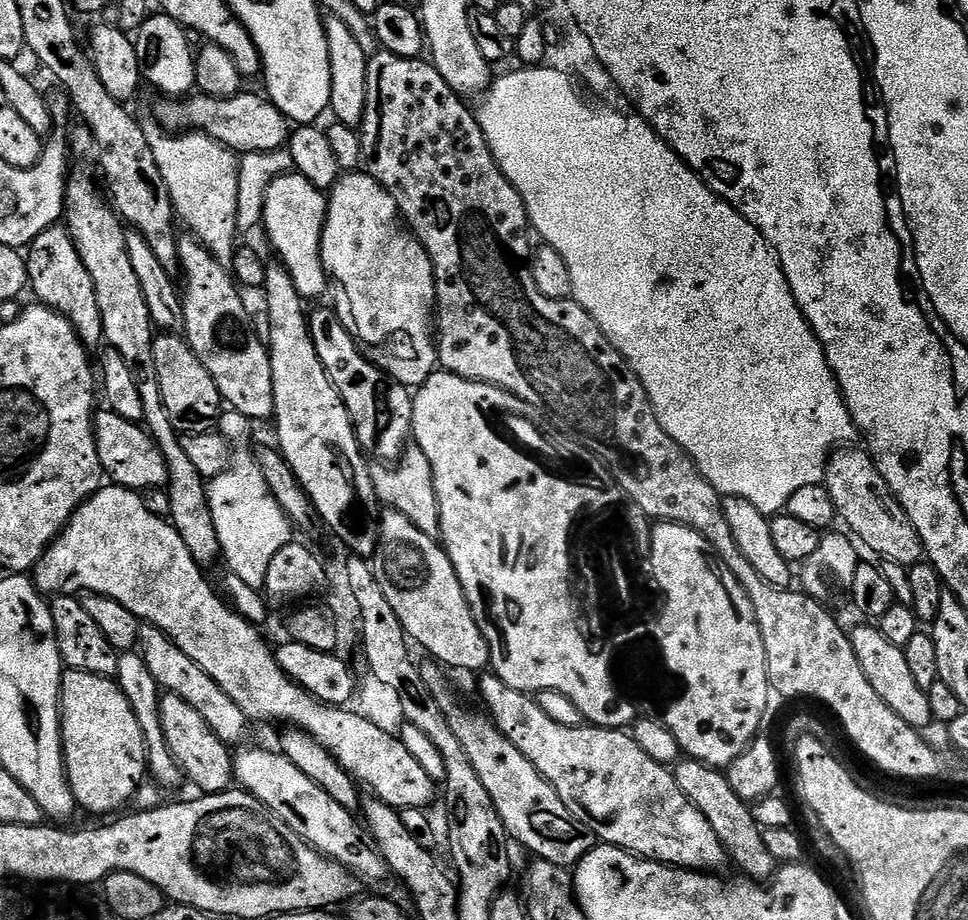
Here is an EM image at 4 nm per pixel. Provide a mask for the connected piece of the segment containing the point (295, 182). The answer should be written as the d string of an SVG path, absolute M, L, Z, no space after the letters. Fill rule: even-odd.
M295 170L274 178L274 182L270 182L266 190L262 229L264 228L273 250L276 251L275 259L284 265L290 278L294 278L294 290L298 290L298 294L308 302L318 299L330 288L330 277L324 271L320 253L327 213L325 193Z

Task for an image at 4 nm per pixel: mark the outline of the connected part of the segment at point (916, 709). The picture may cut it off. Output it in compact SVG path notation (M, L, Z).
M864 622L861 628L851 629L850 639L854 654L858 658L858 666L862 666L862 674L870 678L870 686L874 686L878 698L882 698L882 702L886 702L886 706L890 706L890 710L894 710L894 714L898 714L898 718L902 718L902 722L910 727L917 730L933 727L930 698L926 689L918 686L918 681L913 678L910 666L906 663L904 649L886 642L879 627L868 622Z

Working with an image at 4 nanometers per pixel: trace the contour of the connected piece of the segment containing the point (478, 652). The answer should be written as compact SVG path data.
M388 510L381 515L379 521L380 545L377 546L374 557L376 580L382 586L382 594L386 594L390 606L394 606L394 614L398 614L398 622L402 622L409 641L416 643L417 640L432 655L429 657L445 669L461 668L464 672L483 673L490 664L488 643L486 638L482 638L482 630L478 630L478 622L470 610L462 582L448 553L438 543L437 537L422 534L422 530L418 530L418 526L414 526L406 514Z

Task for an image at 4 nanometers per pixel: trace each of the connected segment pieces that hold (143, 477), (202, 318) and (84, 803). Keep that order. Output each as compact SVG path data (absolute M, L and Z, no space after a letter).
M100 410L94 416L94 434L100 467L103 475L112 479L109 481L113 485L133 490L164 488L167 485L166 458L162 458L162 450L158 450L147 428L137 421L122 418L111 410Z
M184 234L179 237L180 245L180 272L184 276L182 280L182 295L184 297L184 331L188 345L194 350L194 354L206 366L210 378L220 391L221 401L231 411L241 412L247 420L259 422L259 420L271 421L276 415L274 410L274 378L270 370L270 358L268 357L268 345L258 333L252 329L252 320L248 317L248 308L240 297L241 289L238 287L231 271L225 265L219 264L206 250L206 246L200 243L195 236Z
M68 670L60 681L60 714L64 769L68 771L77 805L88 812L119 813L119 808L135 797L138 785L146 776L142 726L138 726L126 694L122 694L115 679Z

